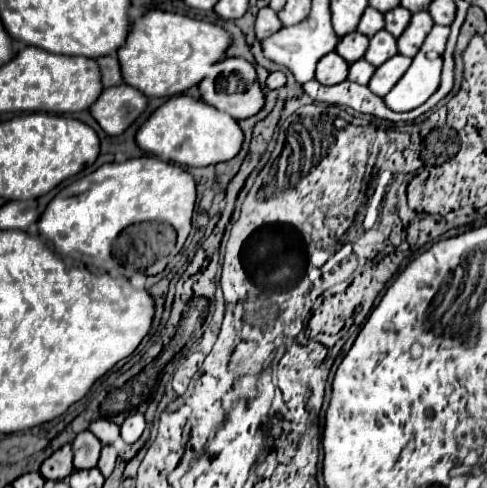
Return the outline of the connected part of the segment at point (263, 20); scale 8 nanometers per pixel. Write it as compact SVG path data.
M262 8L256 16L256 22L254 22L254 32L256 32L256 38L258 40L264 40L266 36L274 34L276 30L282 28L282 22L278 20L276 12L270 10L270 8Z

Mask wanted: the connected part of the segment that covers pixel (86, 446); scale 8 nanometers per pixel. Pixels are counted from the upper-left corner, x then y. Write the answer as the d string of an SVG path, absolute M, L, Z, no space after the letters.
M84 430L80 432L74 442L72 442L72 448L74 448L74 468L76 470L84 470L84 468L94 468L98 464L98 458L100 458L100 440Z

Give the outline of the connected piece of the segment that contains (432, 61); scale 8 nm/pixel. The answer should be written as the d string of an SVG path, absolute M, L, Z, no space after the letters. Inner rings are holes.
M436 26L430 30L430 36L426 36L422 48L418 50L418 54L414 56L410 68L406 70L406 74L398 80L398 84L384 96L384 102L390 110L394 112L406 112L406 110L414 110L420 104L424 104L434 90L440 84L440 70L442 70L442 54L444 54L444 46L446 46L446 38L450 34L448 26Z

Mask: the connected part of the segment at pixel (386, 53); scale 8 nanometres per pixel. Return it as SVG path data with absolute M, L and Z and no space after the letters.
M380 30L370 38L370 44L368 44L368 50L364 54L364 60L368 60L372 66L380 66L388 58L392 58L396 52L398 52L396 38L390 32Z

